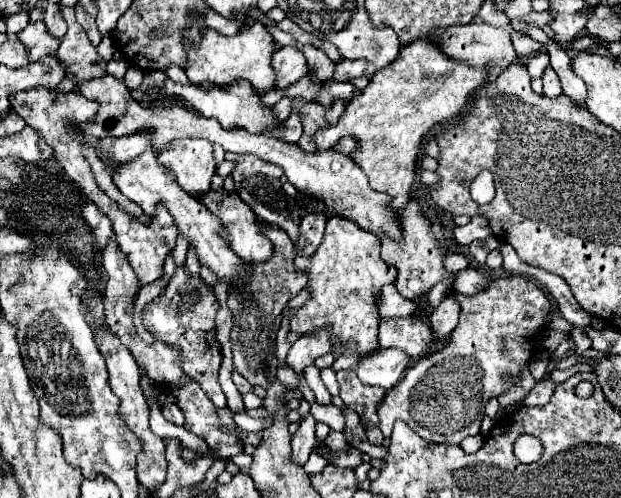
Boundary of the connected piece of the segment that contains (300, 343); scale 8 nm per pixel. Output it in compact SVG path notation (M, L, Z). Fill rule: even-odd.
M328 330L326 332L318 332L316 336L300 336L292 344L292 348L290 348L286 360L282 362L282 366L292 368L294 372L304 372L304 368L308 364L312 364L318 356L328 354L328 352L332 352Z

